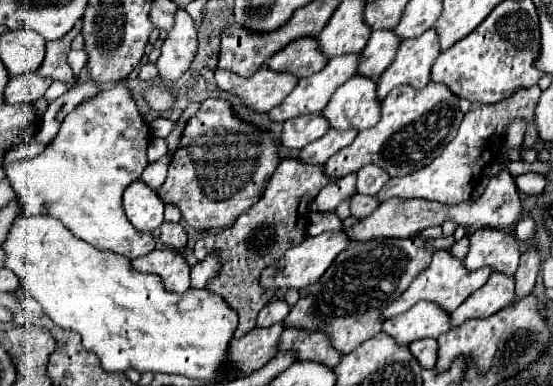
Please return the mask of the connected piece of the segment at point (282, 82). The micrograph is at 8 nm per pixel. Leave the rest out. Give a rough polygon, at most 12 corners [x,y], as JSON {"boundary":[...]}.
{"boundary":[[266,64],[250,78],[216,70],[220,90],[258,114],[280,104],[298,82]]}

